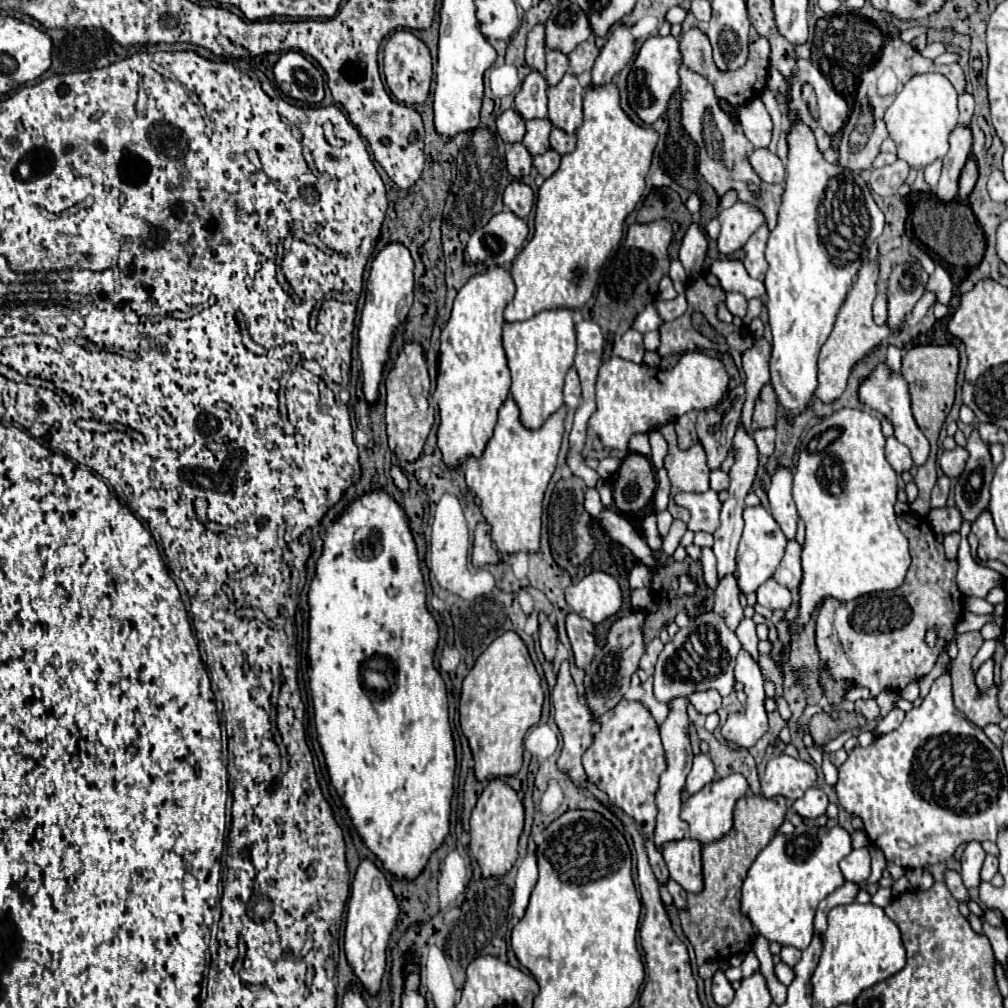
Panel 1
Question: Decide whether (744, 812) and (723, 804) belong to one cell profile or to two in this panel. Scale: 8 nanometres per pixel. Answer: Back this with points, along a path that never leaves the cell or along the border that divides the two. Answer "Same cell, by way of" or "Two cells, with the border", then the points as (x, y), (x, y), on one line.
Two cells, with the border (702, 844), (718, 841), (731, 830), (734, 823), (733, 811), (735, 803), (741, 797), (751, 793)

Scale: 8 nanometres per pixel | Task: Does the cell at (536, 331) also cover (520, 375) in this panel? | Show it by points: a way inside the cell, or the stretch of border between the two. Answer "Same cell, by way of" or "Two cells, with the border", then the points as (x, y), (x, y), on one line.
Same cell, by way of (527, 354)

